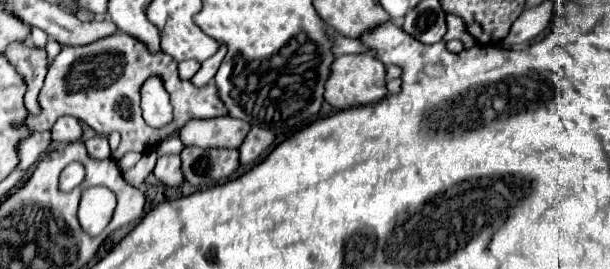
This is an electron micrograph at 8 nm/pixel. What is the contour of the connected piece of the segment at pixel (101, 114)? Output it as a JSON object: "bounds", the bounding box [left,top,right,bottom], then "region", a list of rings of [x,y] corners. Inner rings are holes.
{"bounds":[27,32,227,160],"region":[[[123,32],[97,40],[97,44],[63,46],[47,72],[45,86],[39,94],[39,104],[43,112],[39,116],[29,114],[27,118],[27,126],[33,132],[51,130],[55,120],[61,116],[81,118],[97,134],[121,134],[121,146],[117,152],[113,152],[115,160],[119,160],[125,152],[147,152],[155,148],[161,140],[177,134],[193,118],[217,118],[227,114],[227,108],[217,96],[215,84],[195,88],[189,80],[179,80],[177,62],[169,54],[151,54],[139,40]],[[149,76],[161,78],[165,90],[171,96],[171,106],[175,114],[173,122],[159,130],[147,126],[139,106],[139,88]]]}

